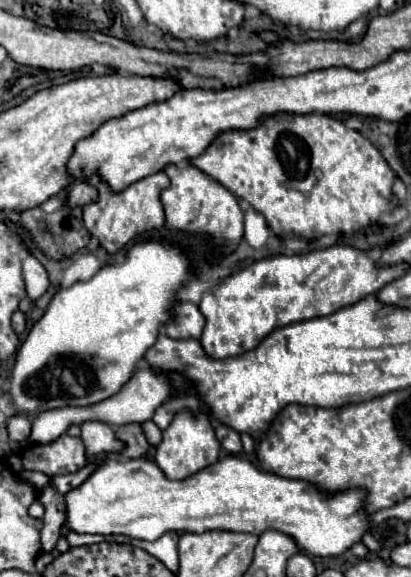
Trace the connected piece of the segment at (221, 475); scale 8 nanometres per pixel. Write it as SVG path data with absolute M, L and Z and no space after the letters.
M225 456L213 466L185 478L167 480L159 466L147 458L117 460L103 458L91 476L65 494L65 526L79 534L123 534L137 540L155 540L165 532L247 532L259 536L265 530L279 530L291 536L301 550L313 556L339 556L369 532L367 514L363 514L363 490L347 490L327 496L305 480L289 480L255 468L251 462L237 456Z

